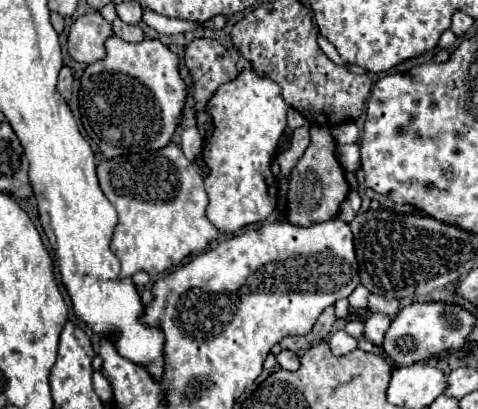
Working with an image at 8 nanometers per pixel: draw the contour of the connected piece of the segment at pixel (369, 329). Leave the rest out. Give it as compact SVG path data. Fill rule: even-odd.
M372 314L368 318L368 322L366 322L366 334L364 334L364 338L368 338L370 342L374 342L376 346L380 346L382 338L384 338L388 326L390 326L390 322L392 322L392 318L388 314Z

